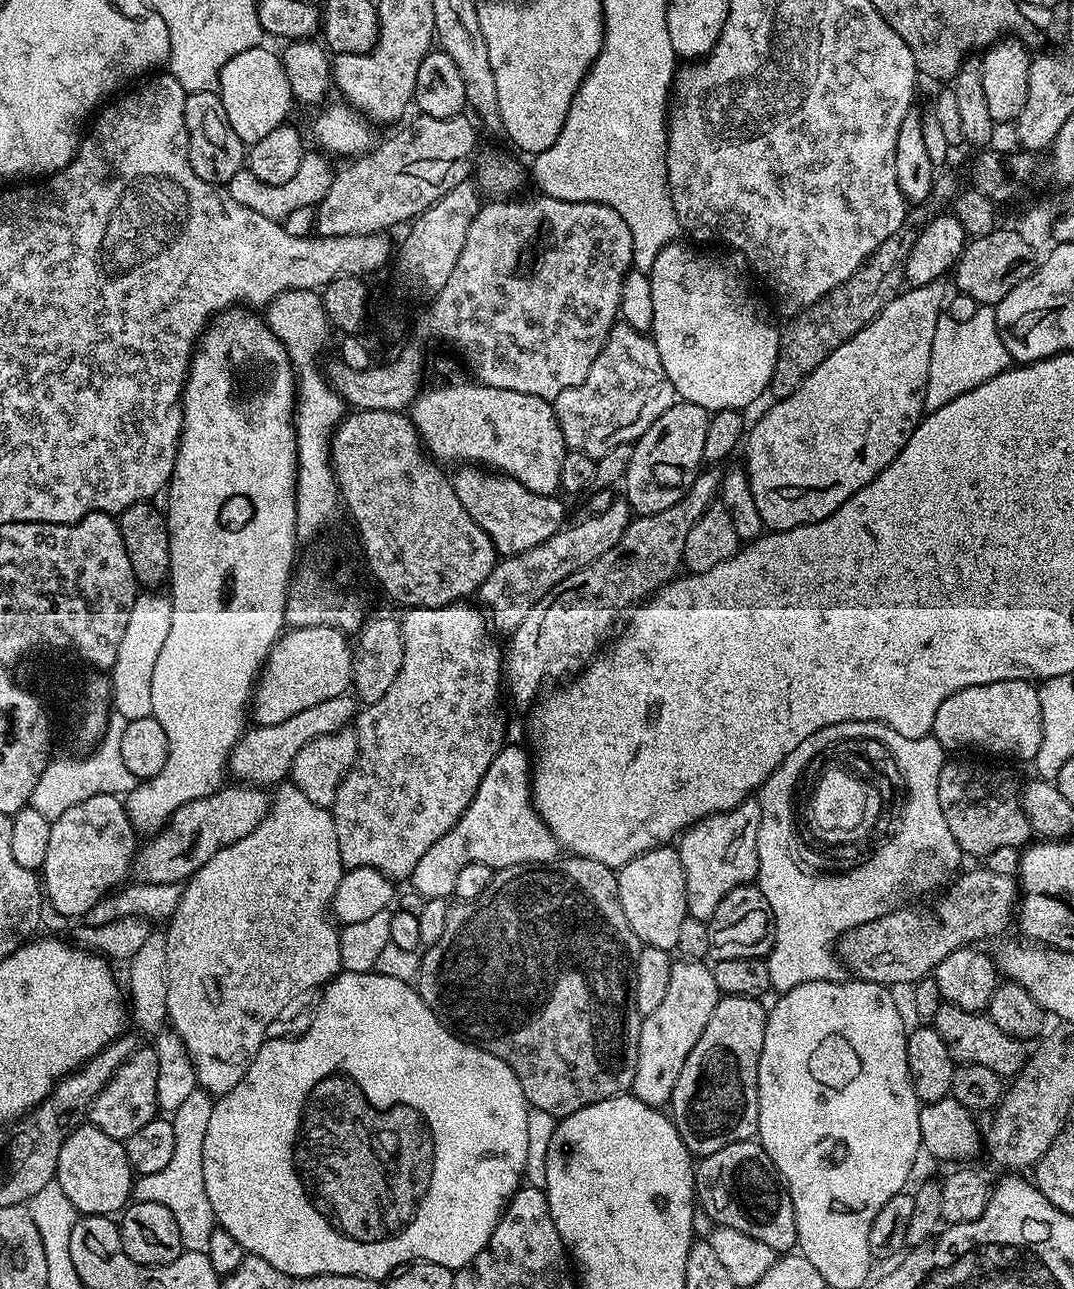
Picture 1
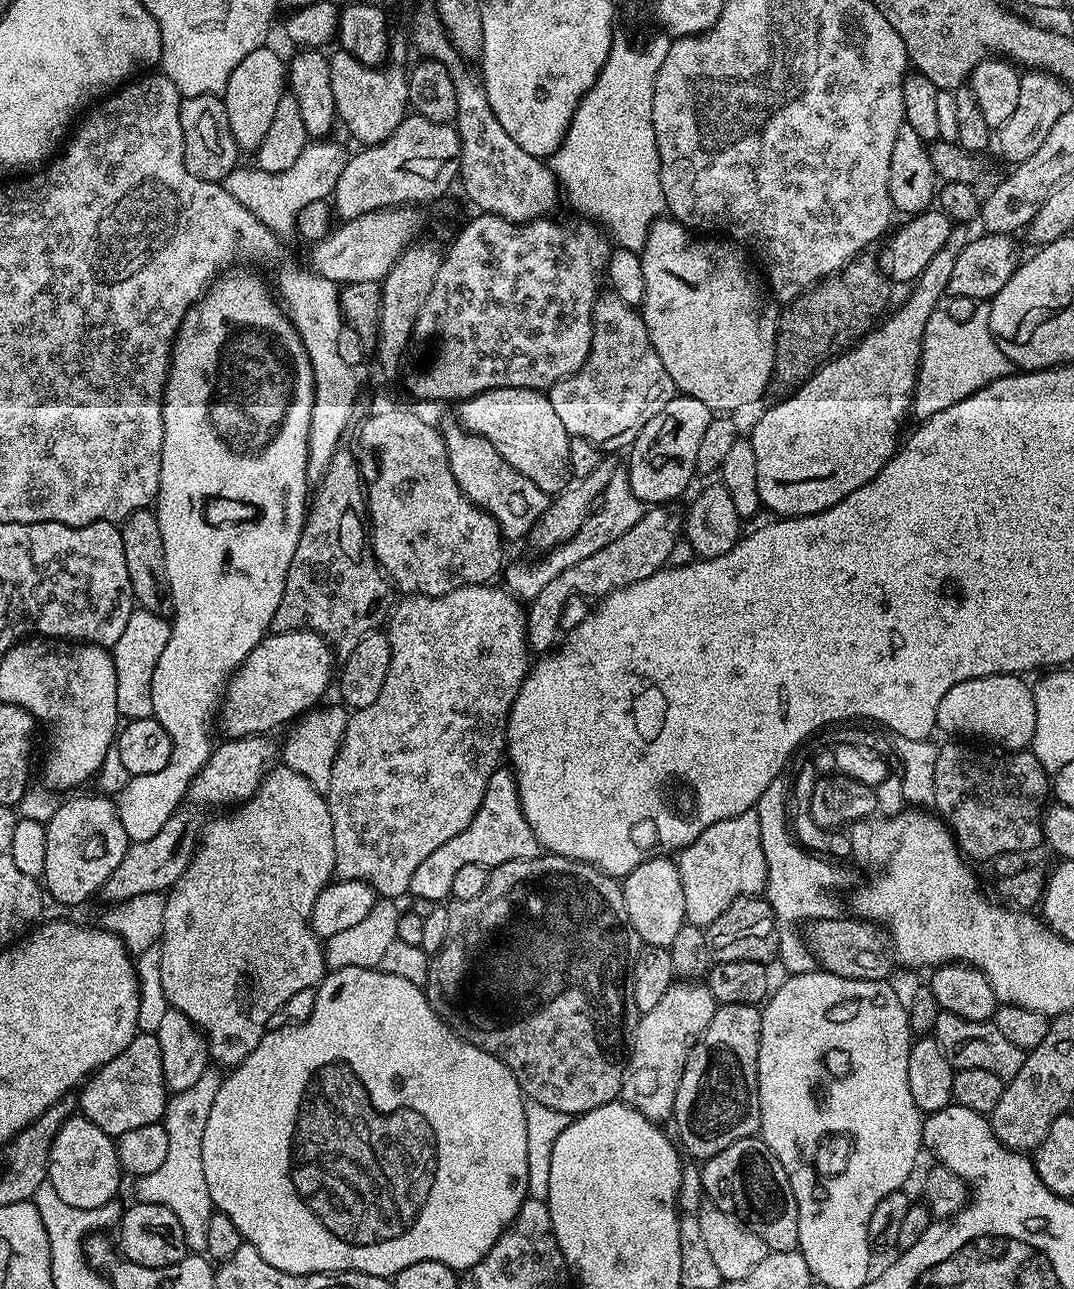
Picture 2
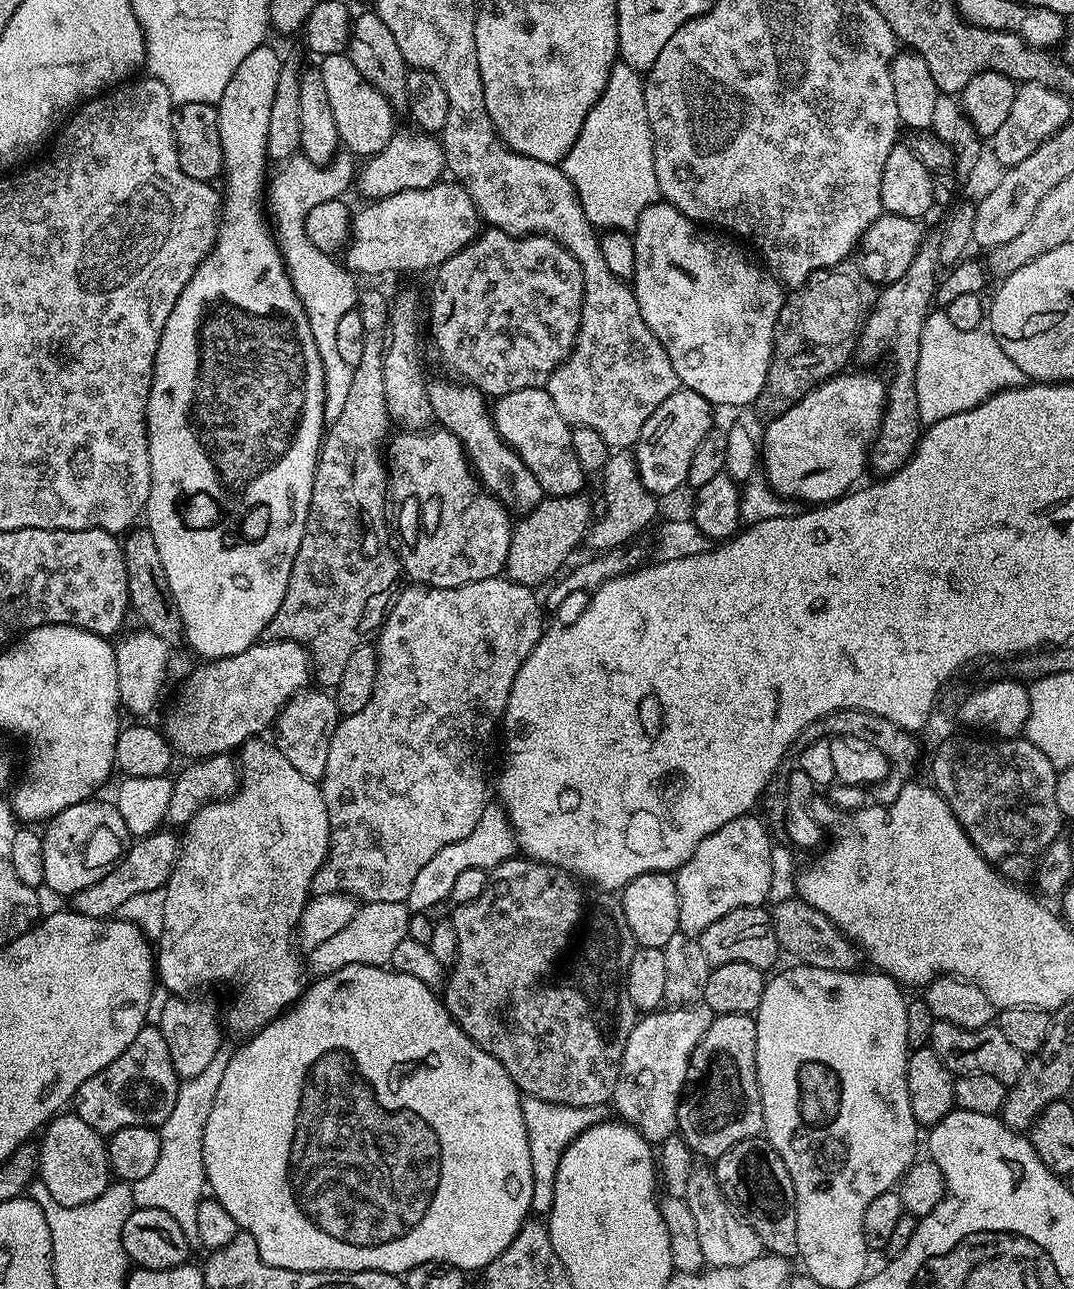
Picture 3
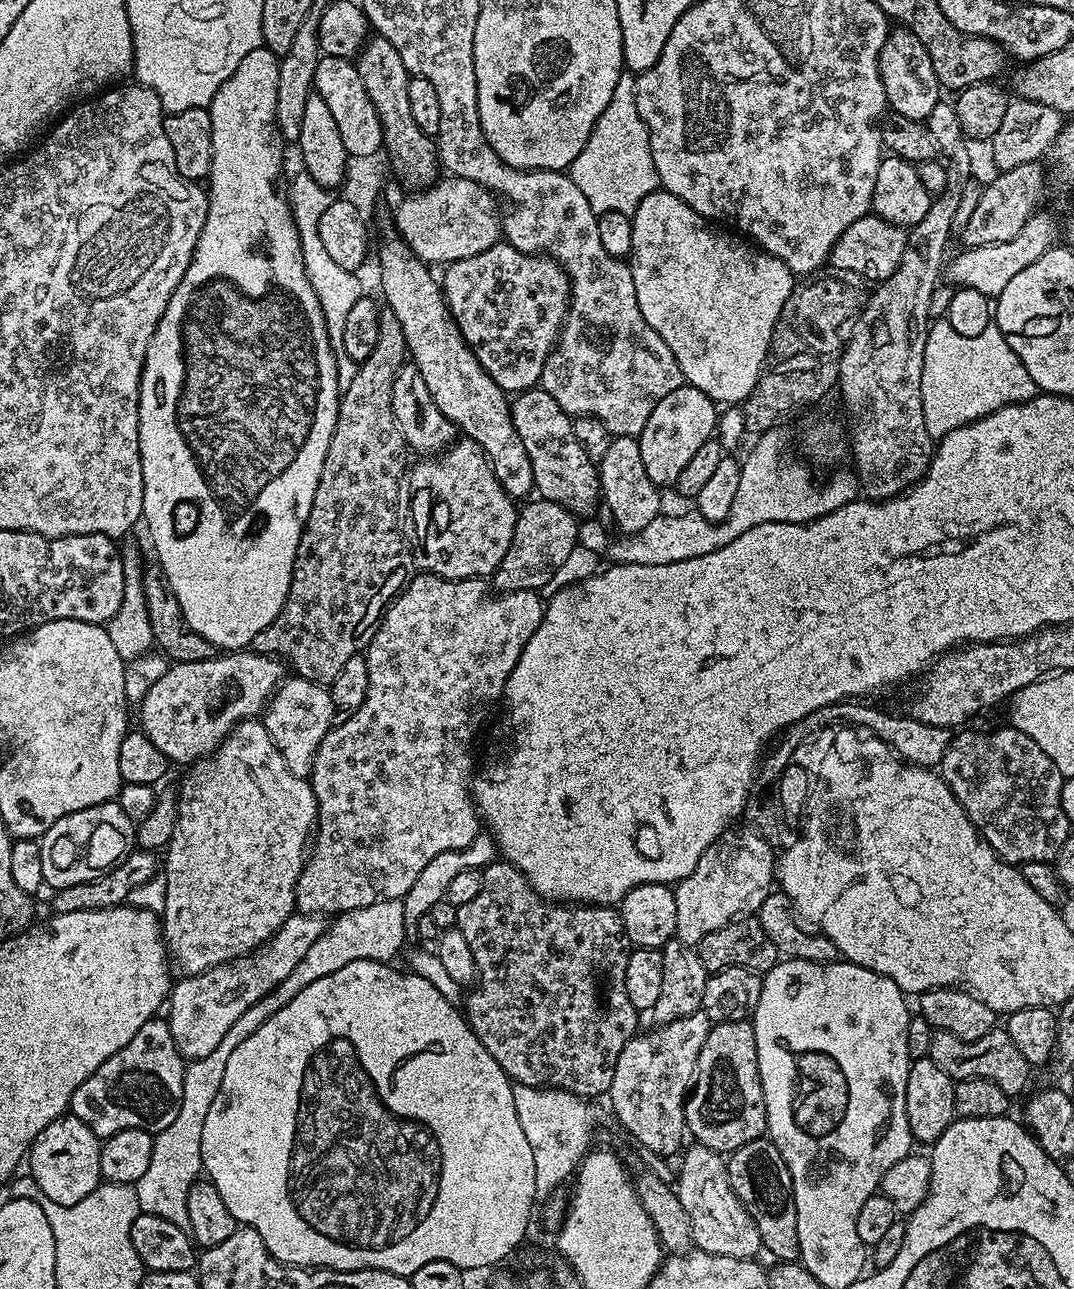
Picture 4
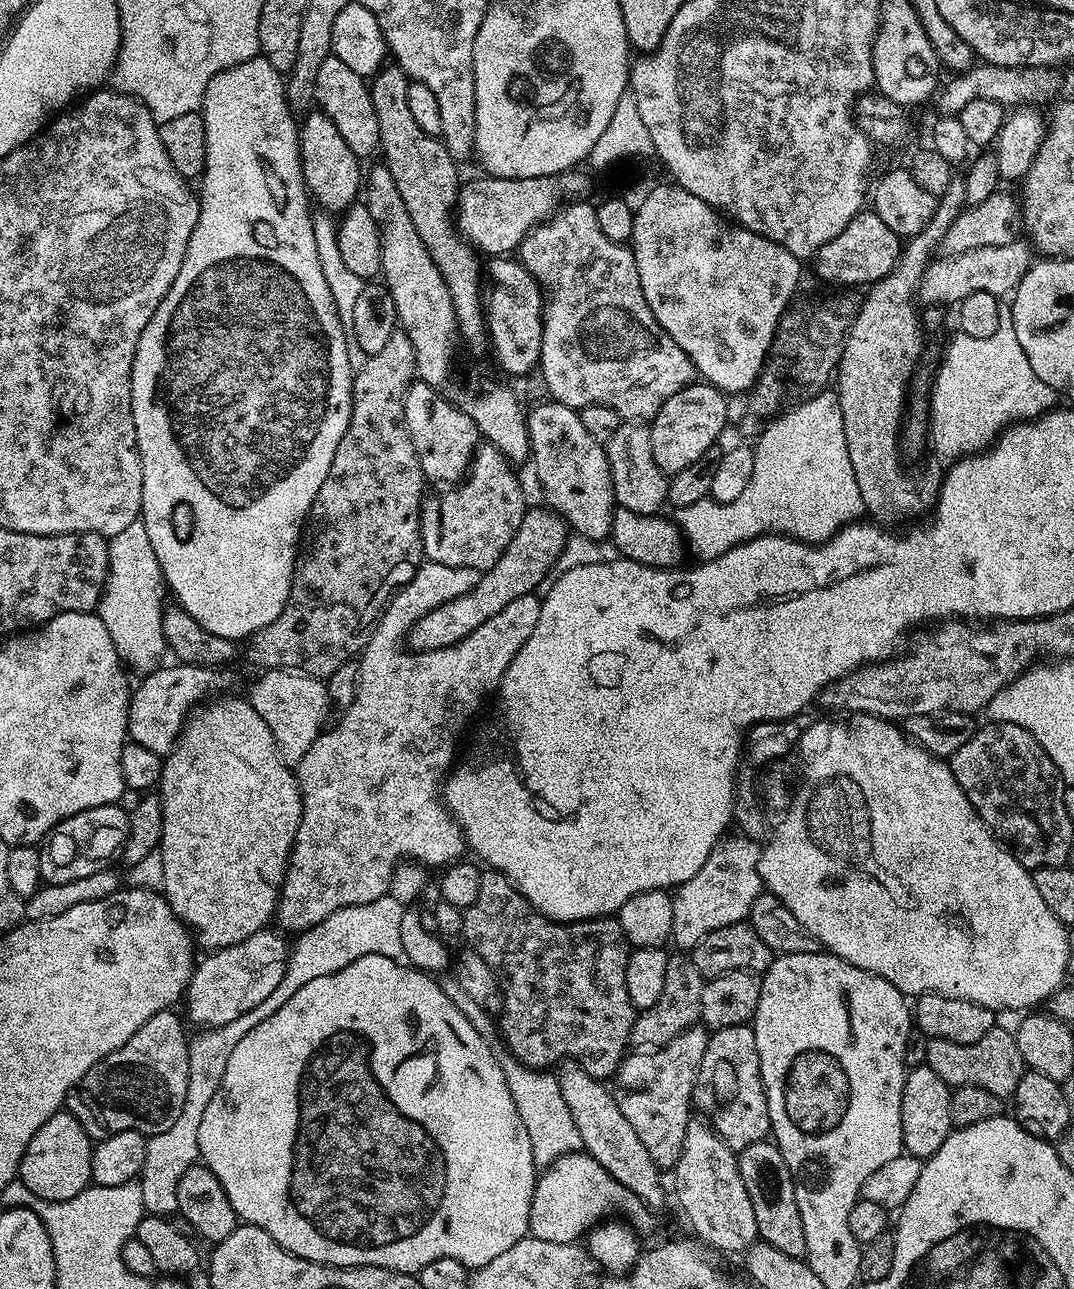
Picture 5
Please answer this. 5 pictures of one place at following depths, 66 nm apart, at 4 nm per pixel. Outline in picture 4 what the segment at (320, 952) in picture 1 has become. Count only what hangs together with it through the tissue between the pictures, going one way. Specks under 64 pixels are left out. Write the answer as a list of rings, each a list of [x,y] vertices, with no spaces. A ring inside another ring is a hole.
[[[259,719],[236,725],[210,758],[195,761],[185,772],[184,785],[178,788],[174,834],[162,856],[166,880],[162,931],[171,963],[181,977],[197,976],[261,948],[296,912],[296,883],[316,827],[311,783],[290,774],[286,758],[278,754],[274,738]]]

